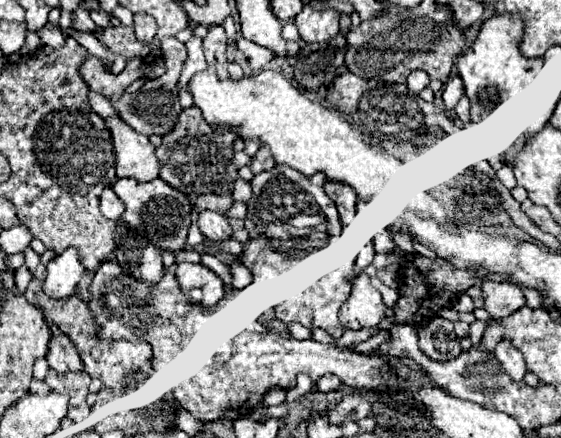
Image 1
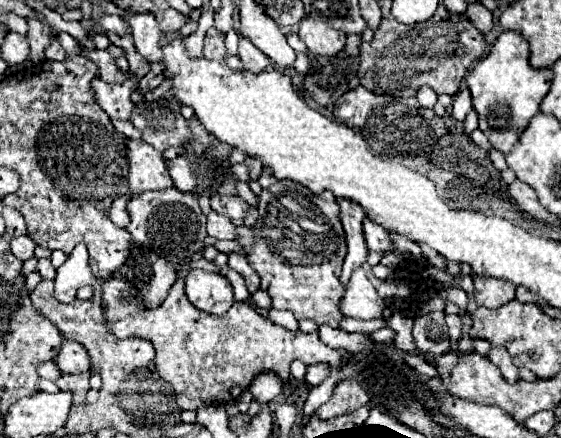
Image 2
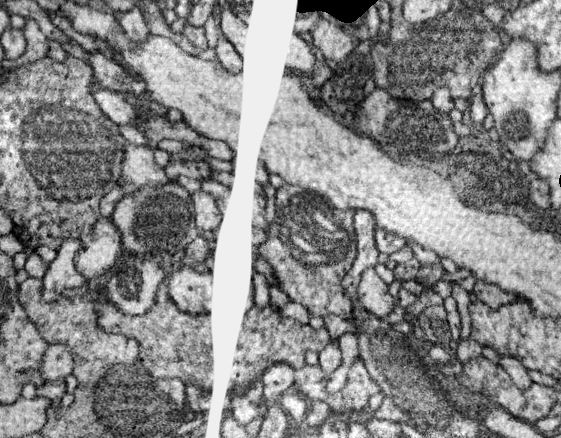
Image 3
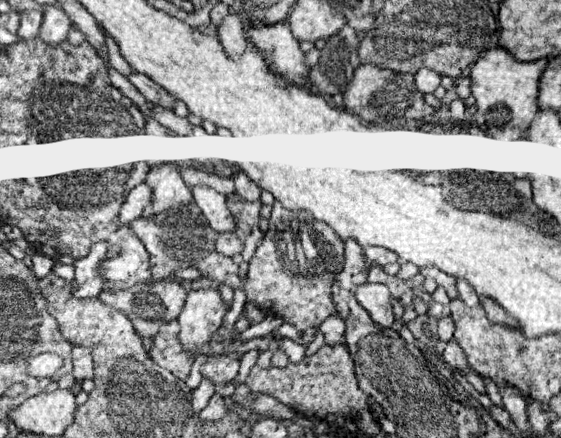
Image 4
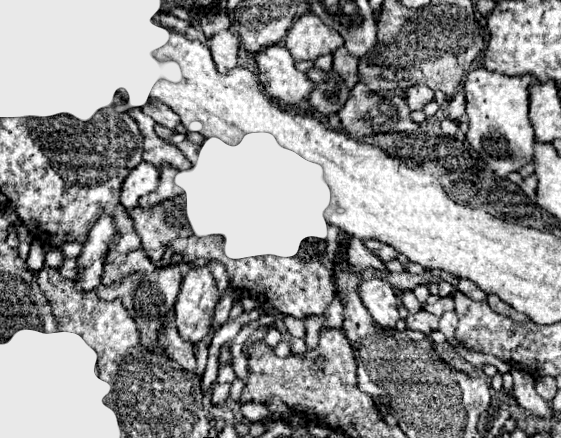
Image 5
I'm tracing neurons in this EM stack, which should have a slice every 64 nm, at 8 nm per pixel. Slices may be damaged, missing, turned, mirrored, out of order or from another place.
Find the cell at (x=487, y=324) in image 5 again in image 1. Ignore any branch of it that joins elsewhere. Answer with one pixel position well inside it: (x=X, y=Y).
(x=549, y=345)

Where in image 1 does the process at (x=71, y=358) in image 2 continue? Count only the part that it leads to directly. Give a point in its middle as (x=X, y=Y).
(x=62, y=356)

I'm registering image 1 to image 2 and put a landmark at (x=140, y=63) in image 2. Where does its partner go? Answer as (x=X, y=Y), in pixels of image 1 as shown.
(x=140, y=57)

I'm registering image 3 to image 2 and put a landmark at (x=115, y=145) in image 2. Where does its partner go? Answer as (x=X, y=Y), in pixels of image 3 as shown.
(x=105, y=141)

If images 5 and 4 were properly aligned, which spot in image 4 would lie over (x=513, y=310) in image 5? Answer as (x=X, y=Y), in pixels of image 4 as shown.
(x=506, y=319)

